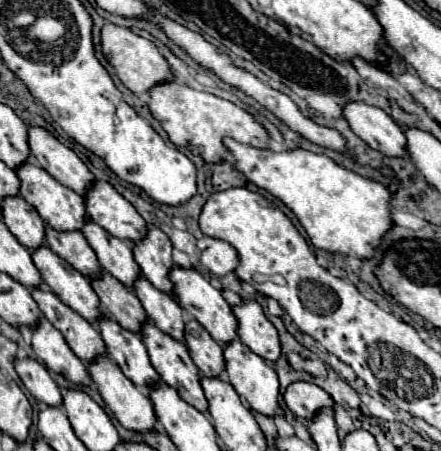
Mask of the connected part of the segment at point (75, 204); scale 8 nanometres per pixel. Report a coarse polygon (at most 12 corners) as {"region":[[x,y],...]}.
{"region":[[24,161],[20,195],[58,231],[82,229],[84,199]]}

